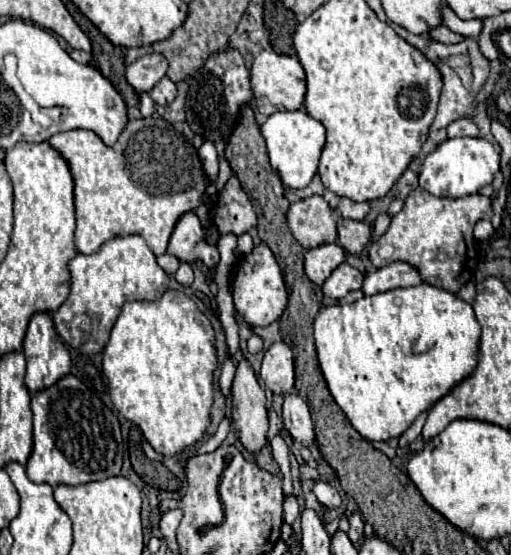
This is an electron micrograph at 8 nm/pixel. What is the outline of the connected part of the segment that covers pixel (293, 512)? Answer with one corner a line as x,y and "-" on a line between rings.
291,494
291,496
285,496
283,500
283,512
285,512
285,522
287,524
293,524
299,516
299,504
297,504
297,498

